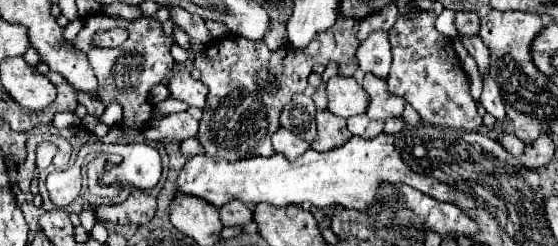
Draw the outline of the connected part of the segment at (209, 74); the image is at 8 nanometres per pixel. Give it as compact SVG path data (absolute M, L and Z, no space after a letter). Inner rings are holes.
M338 18L336 24L332 28L328 28L326 32L318 34L308 44L308 48L304 48L304 52L296 52L290 46L282 46L278 50L268 50L262 40L252 42L242 36L230 36L230 38L212 42L202 52L198 52L194 66L202 72L200 80L208 86L208 98L206 98L206 106L202 110L204 116L200 120L200 132L198 132L198 140L204 148L204 154L216 156L216 158L226 158L226 160L244 160L248 156L272 156L274 148L272 148L270 138L280 128L280 112L282 112L284 104L292 100L294 94L306 90L308 76L310 76L314 64L321 63L326 66L326 62L333 61L340 66L340 75L354 76L354 72L358 70L354 52L360 46L356 40L356 32L358 32L356 20Z

